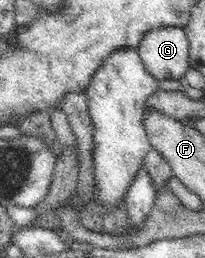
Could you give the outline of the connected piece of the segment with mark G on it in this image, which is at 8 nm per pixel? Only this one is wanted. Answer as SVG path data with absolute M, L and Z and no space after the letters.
M184 27L152 29L137 48L146 72L159 81L178 82L189 70L189 43Z

